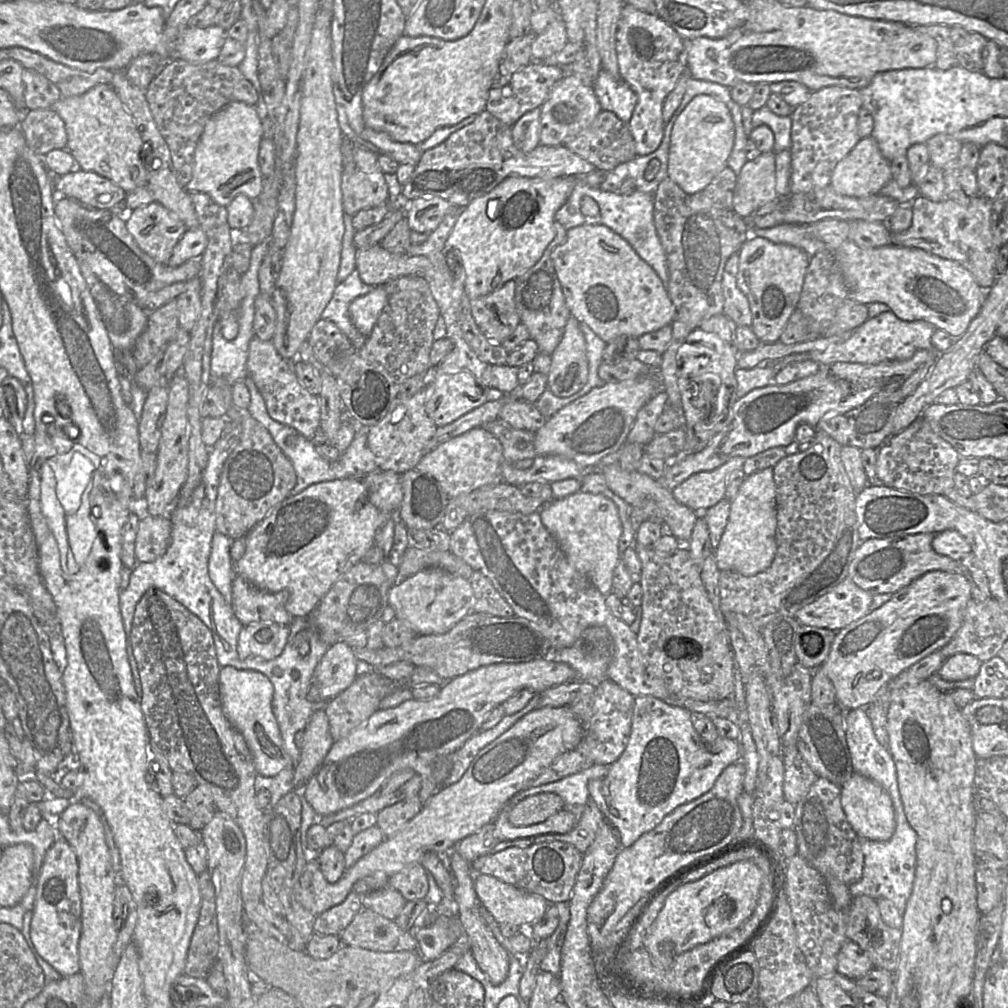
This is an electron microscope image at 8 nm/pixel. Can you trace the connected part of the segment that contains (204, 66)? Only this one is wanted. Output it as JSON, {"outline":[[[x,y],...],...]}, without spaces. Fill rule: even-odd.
{"outline":[[[172,58],[162,64],[145,94],[156,126],[169,147],[177,180],[184,188],[192,179],[196,146],[208,120],[230,102],[255,106],[258,100],[256,89],[239,68],[225,66],[218,59],[192,63]]]}

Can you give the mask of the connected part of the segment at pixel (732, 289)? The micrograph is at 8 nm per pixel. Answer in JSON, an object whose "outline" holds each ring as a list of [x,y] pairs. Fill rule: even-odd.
{"outline":[[[733,254],[727,260],[722,278],[724,296],[723,313],[733,325],[752,327],[752,313],[747,297],[737,287],[739,254]]]}

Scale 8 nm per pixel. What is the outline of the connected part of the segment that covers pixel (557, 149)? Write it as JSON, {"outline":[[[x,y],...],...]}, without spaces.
{"outline":[[[484,110],[476,116],[472,123],[452,133],[443,143],[424,151],[412,175],[402,185],[401,193],[403,199],[440,197],[451,205],[465,208],[474,199],[489,193],[510,176],[551,179],[563,176],[585,176],[595,170],[596,168],[591,163],[577,156],[564,145],[544,146],[540,144],[529,153],[520,151],[513,142],[512,128],[503,124],[487,110]]]}

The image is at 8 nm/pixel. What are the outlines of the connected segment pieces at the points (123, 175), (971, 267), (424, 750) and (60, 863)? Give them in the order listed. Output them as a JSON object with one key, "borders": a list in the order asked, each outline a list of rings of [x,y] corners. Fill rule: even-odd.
{"borders":[[[[97,84],[82,95],[61,97],[51,109],[65,125],[66,149],[75,158],[77,168],[109,179],[126,193],[146,186],[147,172],[140,156],[141,135],[111,84]]],[[[920,194],[911,201],[913,218],[910,227],[901,233],[891,233],[891,244],[921,248],[941,258],[954,260],[973,275],[981,288],[988,290],[997,280],[996,261],[1000,250],[991,231],[992,204],[992,200],[982,195],[963,206],[950,198],[934,202]]],[[[545,658],[523,663],[491,664],[445,681],[440,692],[430,699],[412,699],[395,707],[379,709],[346,737],[333,743],[325,758],[304,784],[302,792],[299,793],[300,800],[303,796],[320,818],[368,798],[376,793],[393,773],[409,768],[422,779],[417,795],[421,804],[424,805],[438,789],[432,776],[432,762],[439,756],[457,751],[479,730],[484,718],[493,708],[501,705],[521,689],[541,693],[555,685],[577,681],[576,677],[575,670],[568,664],[549,661]]],[[[62,837],[47,850],[40,870],[30,938],[39,955],[62,977],[80,972],[79,940],[81,934],[81,897],[77,856]]]]}

